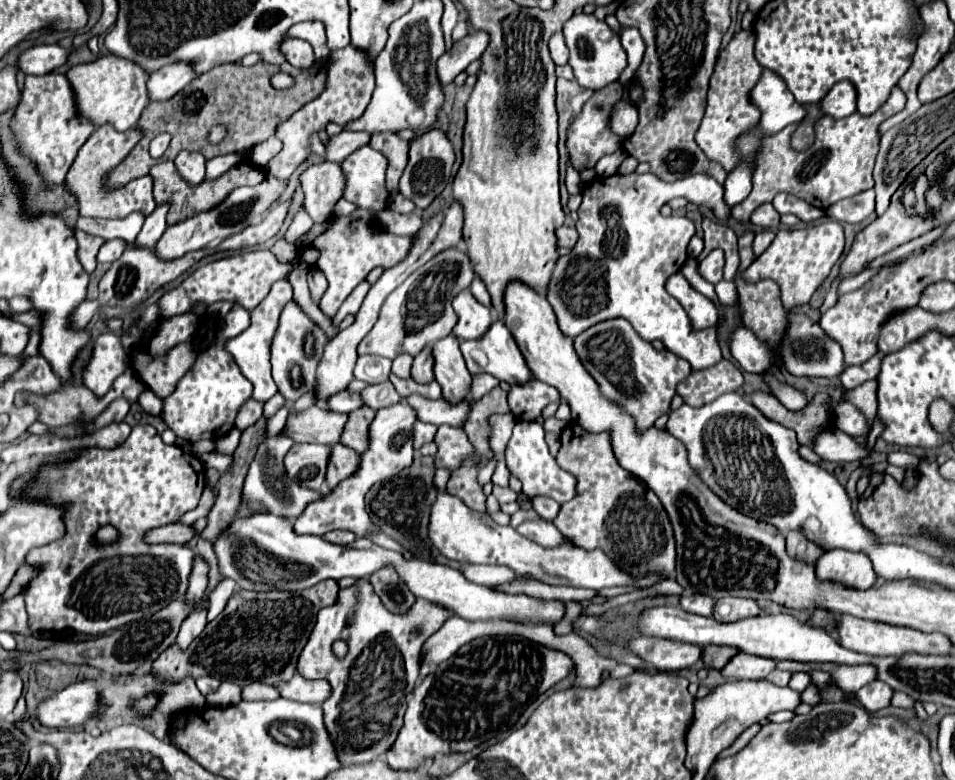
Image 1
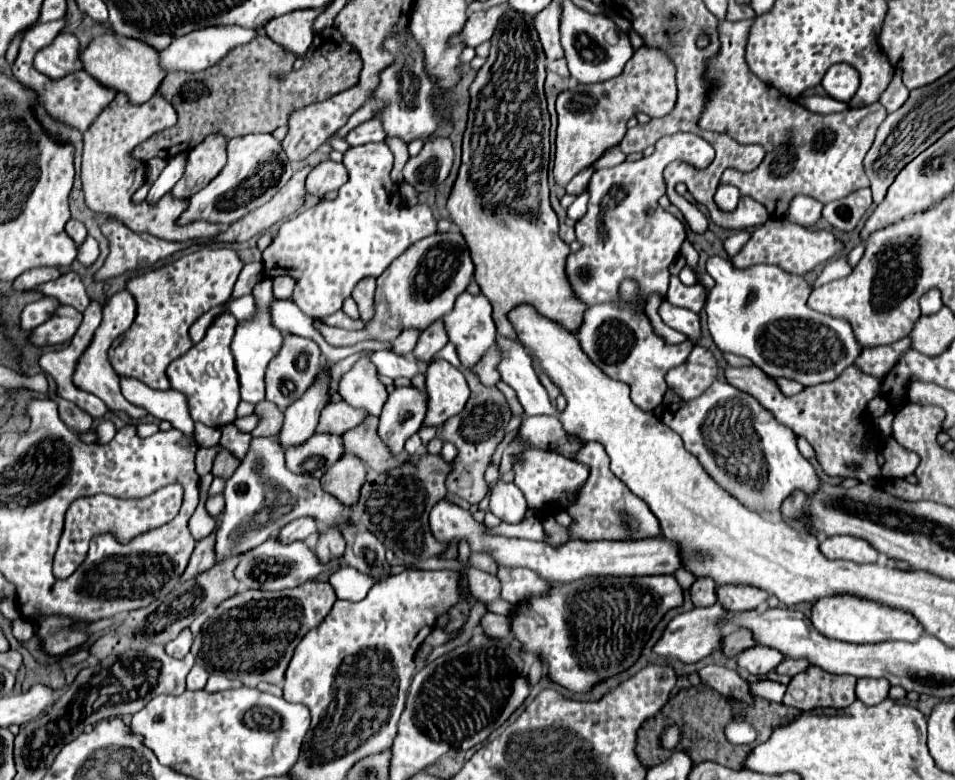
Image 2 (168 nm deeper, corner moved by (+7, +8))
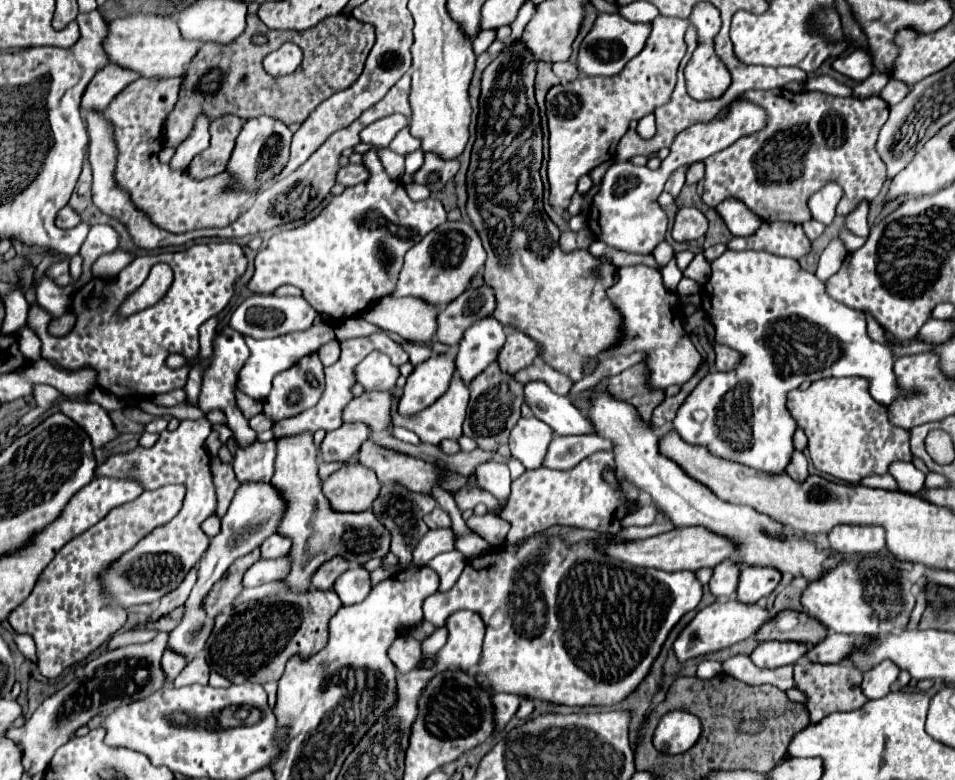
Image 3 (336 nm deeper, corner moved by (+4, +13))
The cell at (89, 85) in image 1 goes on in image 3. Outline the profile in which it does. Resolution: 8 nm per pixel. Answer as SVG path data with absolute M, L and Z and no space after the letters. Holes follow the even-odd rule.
M132 14L126 18L116 18L108 26L108 36L102 42L102 48L112 64L128 68L142 78L172 78L182 76L184 68L198 52L200 44L184 40L180 36L176 18L156 16L156 14Z

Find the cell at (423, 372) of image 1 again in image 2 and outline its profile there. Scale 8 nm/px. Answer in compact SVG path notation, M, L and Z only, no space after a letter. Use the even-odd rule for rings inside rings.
M443 319L441 321L435 321L433 325L429 325L427 329L421 331L421 337L419 337L419 343L417 343L413 355L417 359L429 361L429 359L435 357L435 353L439 353L447 345L447 341L449 341L449 337L445 333Z

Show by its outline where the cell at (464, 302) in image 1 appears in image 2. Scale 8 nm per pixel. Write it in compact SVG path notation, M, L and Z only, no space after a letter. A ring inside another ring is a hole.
M467 291L461 293L455 301L455 307L449 315L443 317L447 333L449 333L449 341L455 345L461 367L465 371L471 371L473 365L477 365L477 361L481 361L481 357L495 347L497 341L497 331L495 331L495 323L491 319L491 303L487 297L483 295L469 295Z

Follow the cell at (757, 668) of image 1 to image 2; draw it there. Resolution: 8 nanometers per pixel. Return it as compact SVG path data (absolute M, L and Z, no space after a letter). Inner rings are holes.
M755 645L751 649L745 649L737 657L739 671L741 673L753 673L753 675L765 675L773 671L781 661L785 659L783 653L777 653L777 649L769 649L765 645Z

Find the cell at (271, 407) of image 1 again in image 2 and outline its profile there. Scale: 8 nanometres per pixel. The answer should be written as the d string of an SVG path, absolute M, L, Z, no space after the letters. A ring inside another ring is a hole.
M269 401L259 403L255 407L255 413L261 415L261 423L251 432L251 435L253 437L276 437L283 425L283 413Z

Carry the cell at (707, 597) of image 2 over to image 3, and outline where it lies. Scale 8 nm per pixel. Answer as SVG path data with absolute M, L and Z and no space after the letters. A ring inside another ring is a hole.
M728 560L720 562L714 568L714 574L708 582L710 592L716 598L728 598L730 594L734 594L736 584L738 584L738 568L736 568L736 564L728 564Z

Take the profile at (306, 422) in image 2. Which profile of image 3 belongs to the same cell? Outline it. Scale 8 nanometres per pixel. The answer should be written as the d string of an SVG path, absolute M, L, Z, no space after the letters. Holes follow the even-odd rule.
M300 432L300 434L292 434L292 436L284 436L280 440L276 440L276 464L274 464L274 476L272 476L272 484L276 484L276 488L284 490L284 498L288 500L288 512L284 514L284 520L280 522L278 532L292 538L292 572L286 578L290 588L294 590L306 590L308 588L308 580L312 576L312 572L324 564L324 560L330 560L332 556L340 554L350 562L368 562L374 556L386 556L388 548L390 548L390 536L388 530L376 520L372 510L364 510L364 512L338 512L330 506L330 502L326 500L326 496L320 490L320 480L318 480L318 462L316 462L316 446L314 446L314 434L312 432Z

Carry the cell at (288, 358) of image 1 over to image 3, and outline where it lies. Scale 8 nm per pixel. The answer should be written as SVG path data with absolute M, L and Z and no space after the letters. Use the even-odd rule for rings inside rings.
M310 352L306 354L298 364L294 364L292 368L280 372L274 382L272 382L272 392L264 402L264 412L272 418L272 420L282 420L288 416L294 416L306 408L316 406L316 402L320 400L324 392L324 366L318 358L318 352Z

